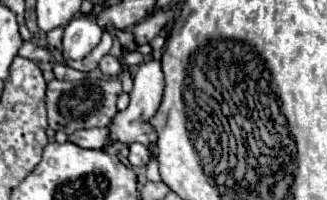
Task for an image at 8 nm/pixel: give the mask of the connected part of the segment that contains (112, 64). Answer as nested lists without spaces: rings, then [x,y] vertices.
[[[106,54],[102,60],[100,60],[100,66],[98,66],[106,76],[116,76],[122,68],[120,68],[120,60],[114,58],[112,54]]]

